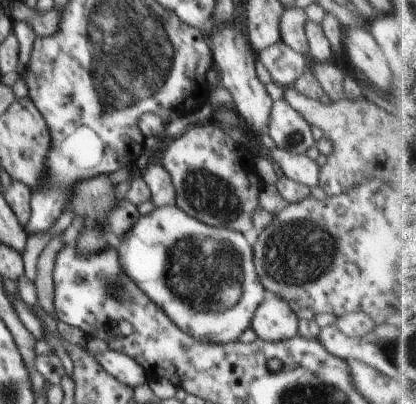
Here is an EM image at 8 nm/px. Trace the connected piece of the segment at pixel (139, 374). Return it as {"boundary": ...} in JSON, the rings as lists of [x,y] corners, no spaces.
{"boundary":[[[107,349],[103,353],[93,355],[103,368],[114,376],[122,385],[135,388],[147,382],[147,374],[144,368],[126,354]]]}

